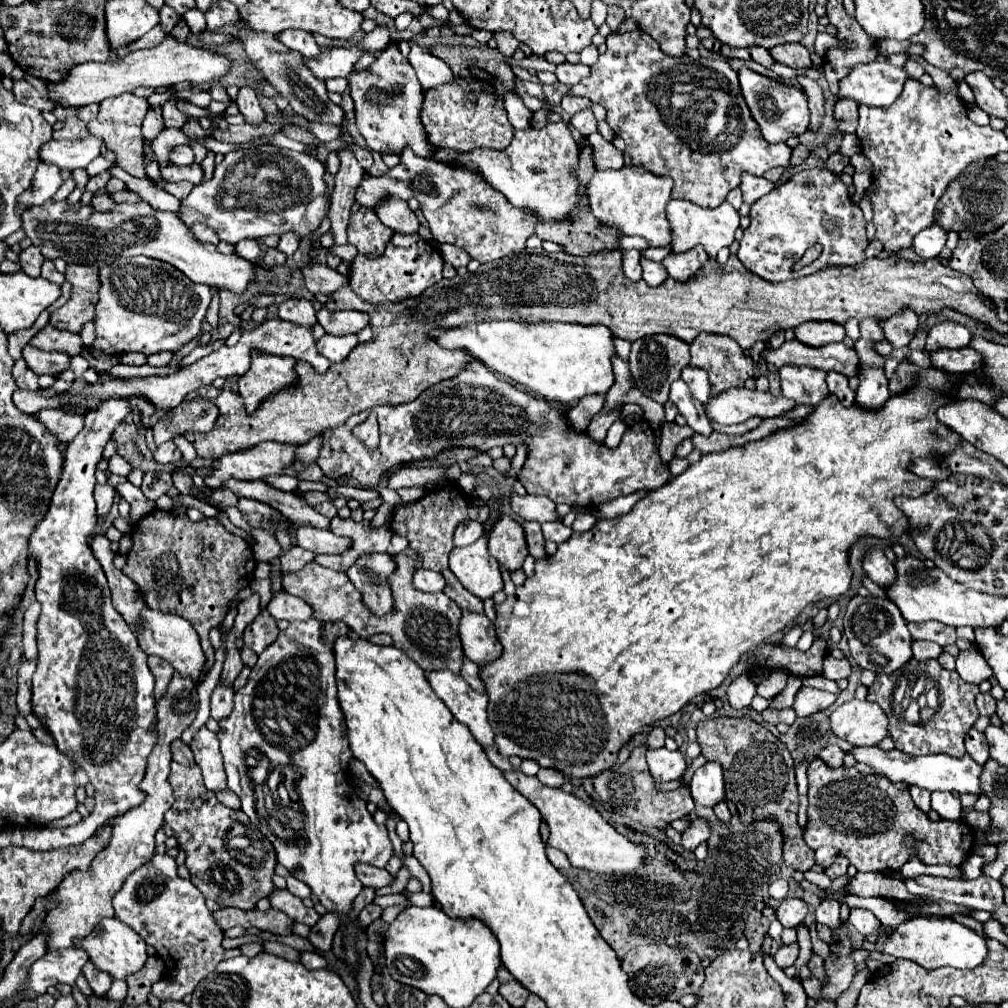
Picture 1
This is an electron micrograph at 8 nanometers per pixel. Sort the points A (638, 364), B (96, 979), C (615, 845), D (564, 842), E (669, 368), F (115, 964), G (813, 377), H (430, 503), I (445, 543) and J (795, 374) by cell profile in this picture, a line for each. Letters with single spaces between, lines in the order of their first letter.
A E
B
C D
F
G J
H I

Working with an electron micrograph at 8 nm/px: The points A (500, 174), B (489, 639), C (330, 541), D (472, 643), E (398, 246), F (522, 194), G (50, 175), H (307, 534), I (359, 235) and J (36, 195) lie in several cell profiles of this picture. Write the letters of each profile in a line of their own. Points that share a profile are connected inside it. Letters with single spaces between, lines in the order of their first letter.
A F
B D
C H
E
G J
I

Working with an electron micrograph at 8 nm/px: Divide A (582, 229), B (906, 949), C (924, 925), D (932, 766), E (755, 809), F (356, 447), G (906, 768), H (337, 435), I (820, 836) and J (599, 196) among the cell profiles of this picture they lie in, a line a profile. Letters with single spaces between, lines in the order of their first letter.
A
B C
D G
E
F H
I
J

